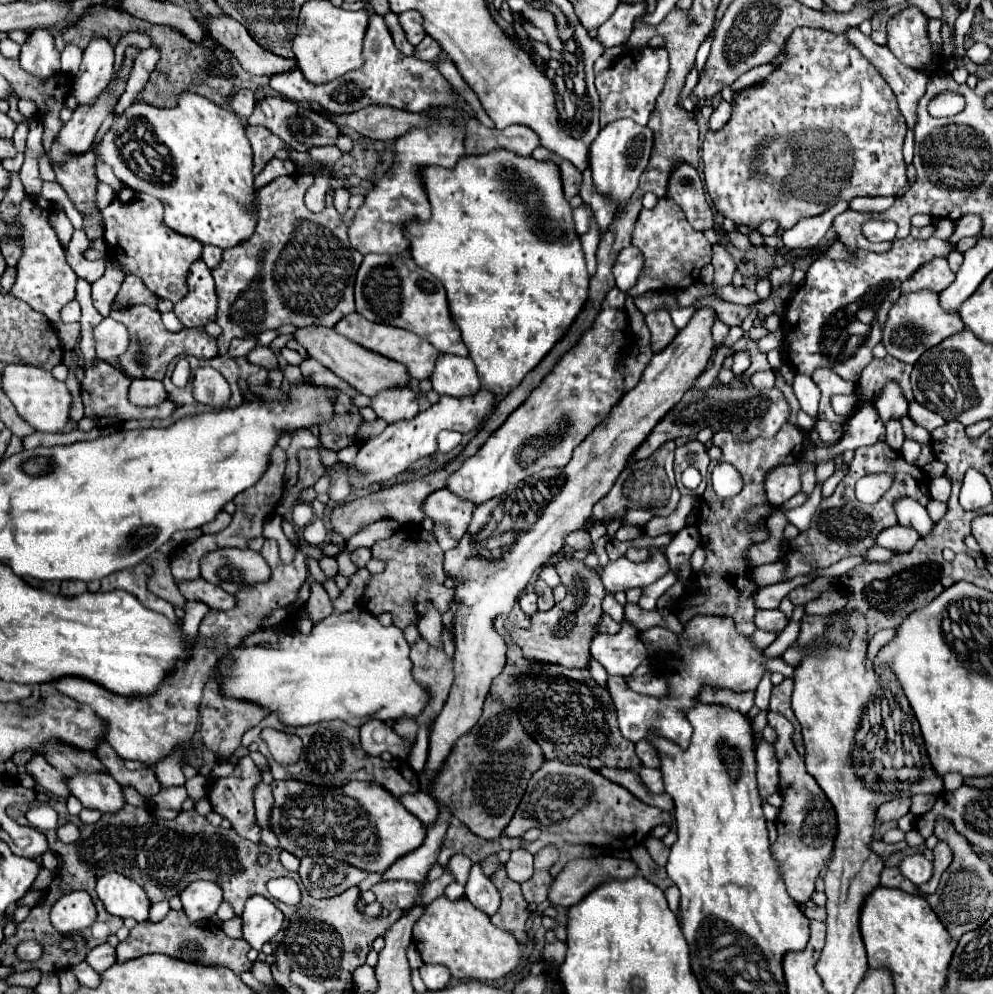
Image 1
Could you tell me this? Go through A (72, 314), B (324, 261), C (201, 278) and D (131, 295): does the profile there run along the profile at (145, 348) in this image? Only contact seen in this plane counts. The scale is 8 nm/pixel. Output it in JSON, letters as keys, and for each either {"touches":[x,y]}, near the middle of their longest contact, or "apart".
{"A":"apart","B":{"touches":[217,346]},"C":{"touches":[194,326]},"D":{"touches":[136,304]}}

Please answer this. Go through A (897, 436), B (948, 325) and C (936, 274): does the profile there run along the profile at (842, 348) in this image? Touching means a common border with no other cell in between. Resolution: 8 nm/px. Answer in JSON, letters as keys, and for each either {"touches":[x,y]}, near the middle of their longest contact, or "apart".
{"A":"apart","B":{"touches":[887,317]},"C":{"touches":[917,270]}}

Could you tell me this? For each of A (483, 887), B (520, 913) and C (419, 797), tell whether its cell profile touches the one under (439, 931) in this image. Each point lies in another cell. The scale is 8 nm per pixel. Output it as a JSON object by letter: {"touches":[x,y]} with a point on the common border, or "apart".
{"A":{"touches":[476,906]},"B":{"touches":[503,928]},"C":"apart"}

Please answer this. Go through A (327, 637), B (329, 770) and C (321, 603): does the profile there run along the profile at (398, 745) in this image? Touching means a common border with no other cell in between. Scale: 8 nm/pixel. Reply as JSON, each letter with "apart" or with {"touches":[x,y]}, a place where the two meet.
{"A":{"touches":[372,717]},"B":{"touches":[363,747]},"C":"apart"}

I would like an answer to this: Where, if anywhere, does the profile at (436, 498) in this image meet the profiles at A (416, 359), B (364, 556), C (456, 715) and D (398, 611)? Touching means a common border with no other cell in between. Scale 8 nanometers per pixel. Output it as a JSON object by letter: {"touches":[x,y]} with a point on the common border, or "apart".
{"A":"apart","B":"apart","C":{"touches":[465,531]},"D":{"touches":[437,542]}}

